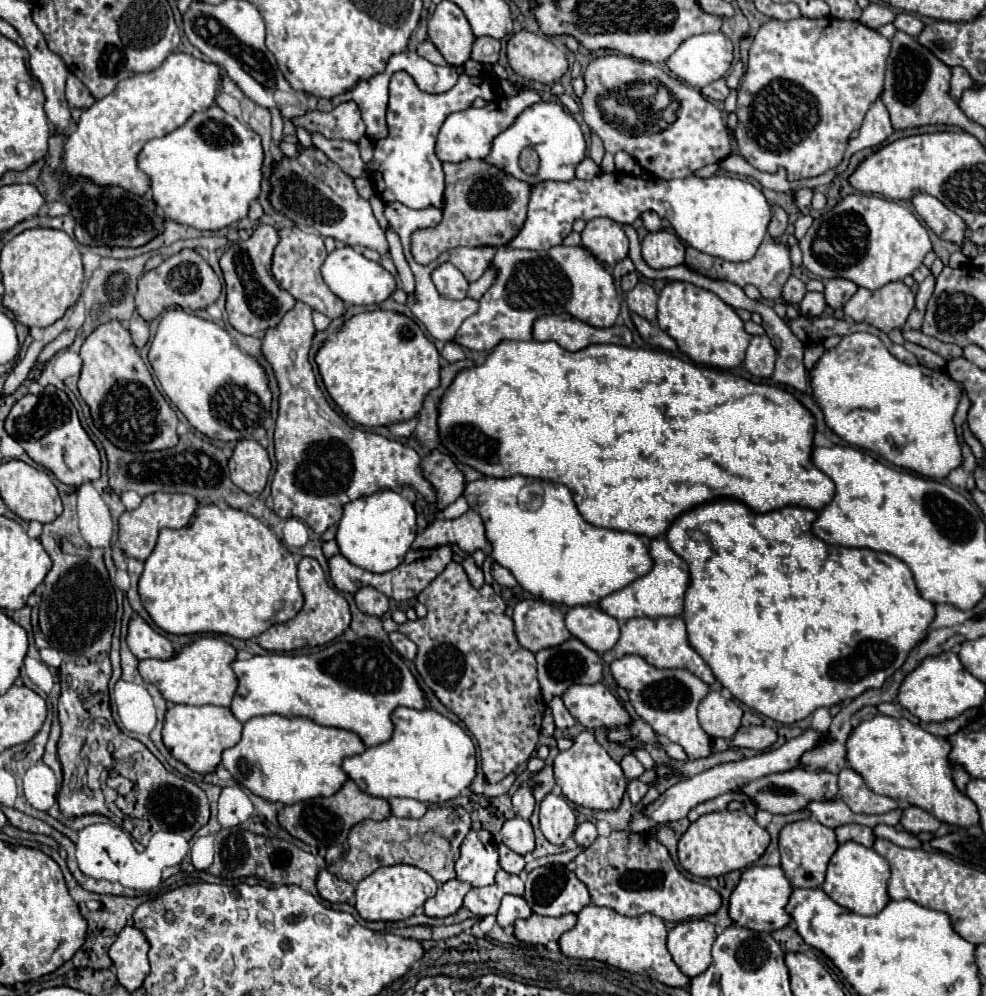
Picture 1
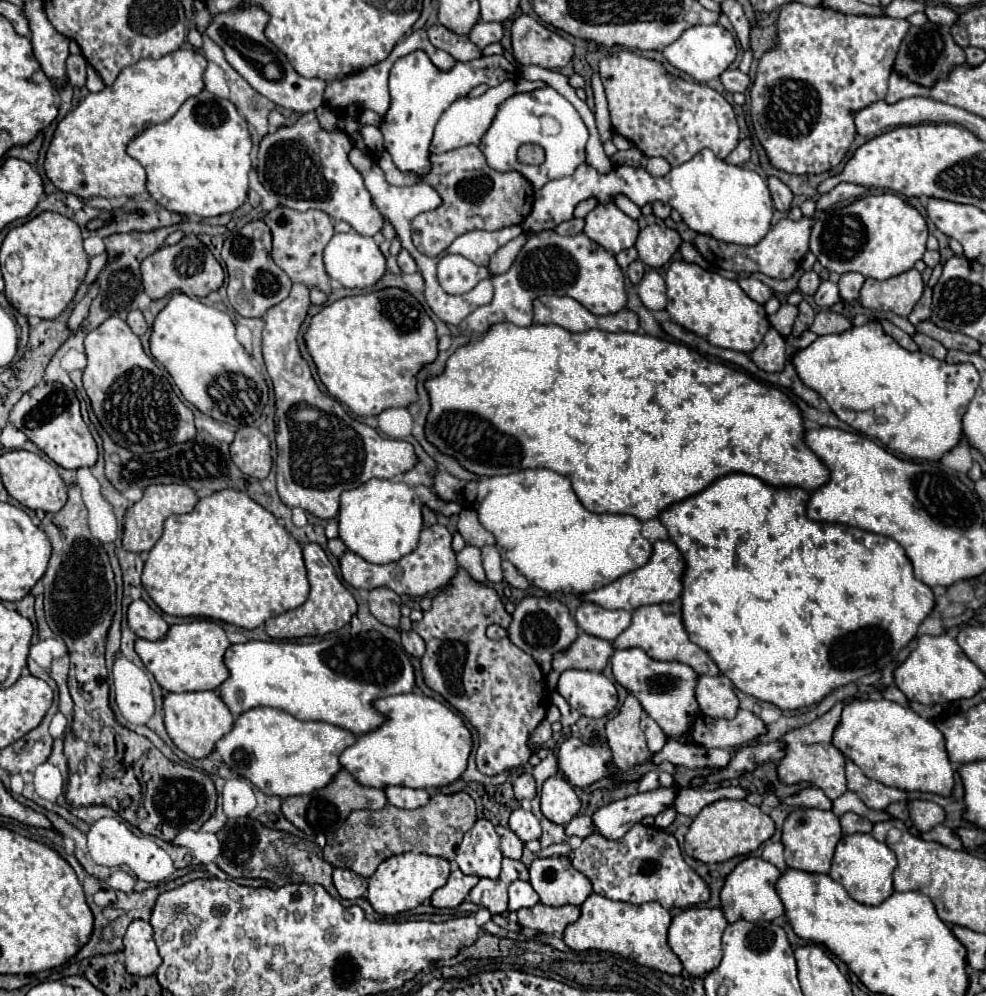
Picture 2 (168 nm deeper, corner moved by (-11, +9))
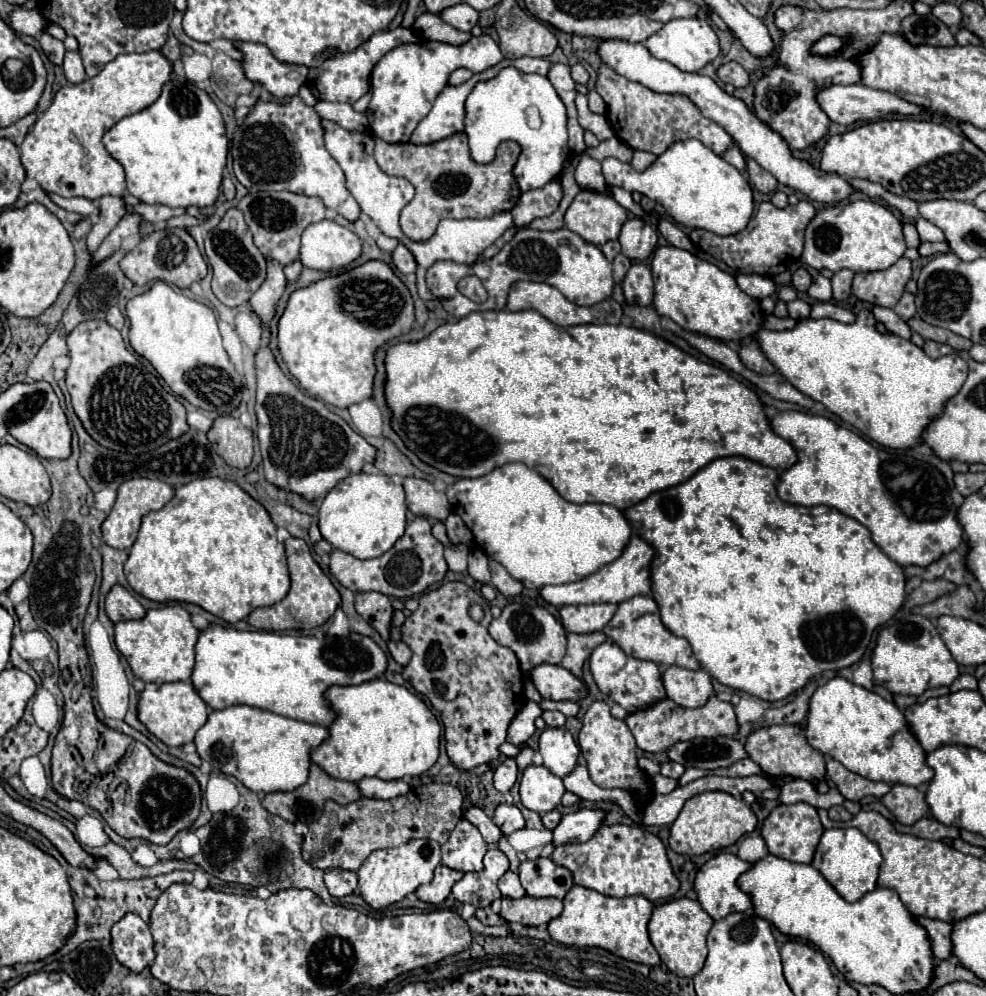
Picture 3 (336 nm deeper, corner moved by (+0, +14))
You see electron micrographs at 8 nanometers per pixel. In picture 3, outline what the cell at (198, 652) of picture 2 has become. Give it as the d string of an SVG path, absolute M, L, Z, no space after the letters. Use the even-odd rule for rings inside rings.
M164 605L158 609L148 609L142 619L128 619L114 623L114 643L116 649L128 661L132 673L150 683L170 683L188 681L194 665L194 645L198 629L192 625L190 615L180 605Z

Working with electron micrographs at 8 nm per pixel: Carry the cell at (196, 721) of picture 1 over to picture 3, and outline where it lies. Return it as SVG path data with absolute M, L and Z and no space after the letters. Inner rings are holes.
M176 681L176 683L162 683L162 685L146 683L138 701L138 719L164 745L180 747L184 743L190 743L192 737L196 735L196 729L204 725L204 721L208 719L208 707L192 689L190 681Z

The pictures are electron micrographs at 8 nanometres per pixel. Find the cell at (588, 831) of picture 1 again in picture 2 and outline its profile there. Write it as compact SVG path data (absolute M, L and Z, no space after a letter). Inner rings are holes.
M579 814L575 816L567 826L565 826L565 834L567 836L579 836L579 838L587 838L595 832L595 824L591 820L591 816Z

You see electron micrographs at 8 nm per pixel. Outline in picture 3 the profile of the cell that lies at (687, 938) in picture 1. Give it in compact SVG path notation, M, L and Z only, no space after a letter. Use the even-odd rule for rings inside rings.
M682 897L656 905L648 921L650 941L660 953L662 963L678 977L694 977L706 961L706 937L714 919L700 907L698 901Z

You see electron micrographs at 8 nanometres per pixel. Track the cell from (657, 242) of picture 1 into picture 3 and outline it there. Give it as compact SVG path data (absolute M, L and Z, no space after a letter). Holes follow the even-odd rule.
M634 217L622 225L620 245L622 245L622 253L628 259L632 261L646 259L656 249L656 243L658 243L656 231L642 219Z

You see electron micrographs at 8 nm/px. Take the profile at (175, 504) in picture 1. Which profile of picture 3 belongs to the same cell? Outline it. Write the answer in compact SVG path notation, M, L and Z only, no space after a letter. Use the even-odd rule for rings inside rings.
M128 479L118 487L118 497L116 503L112 507L112 511L108 513L108 517L102 523L102 539L106 545L114 547L114 549L130 549L132 543L136 541L142 517L154 509L164 507L170 499L172 499L172 487L164 481L156 481L156 479Z

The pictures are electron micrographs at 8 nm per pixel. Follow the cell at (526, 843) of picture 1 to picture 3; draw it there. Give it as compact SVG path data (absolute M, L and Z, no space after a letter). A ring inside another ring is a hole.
M502 803L494 811L494 823L508 837L510 833L514 833L514 831L524 827L524 817L522 817L522 813L520 813L520 809L516 805Z

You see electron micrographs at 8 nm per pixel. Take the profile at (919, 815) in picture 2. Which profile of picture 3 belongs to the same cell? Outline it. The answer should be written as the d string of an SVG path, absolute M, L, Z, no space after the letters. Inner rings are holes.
M892 785L892 789L882 797L882 803L902 825L912 825L928 813L924 793L908 785Z

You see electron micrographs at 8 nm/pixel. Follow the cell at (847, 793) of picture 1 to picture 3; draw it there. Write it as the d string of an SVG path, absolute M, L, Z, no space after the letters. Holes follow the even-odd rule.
M826 757L826 773L836 783L838 791L850 801L860 801L866 795L882 797L890 789L888 783L882 783L882 781L876 783L876 781L864 779L864 777L852 773L852 771L848 771L840 761L830 759L830 757Z

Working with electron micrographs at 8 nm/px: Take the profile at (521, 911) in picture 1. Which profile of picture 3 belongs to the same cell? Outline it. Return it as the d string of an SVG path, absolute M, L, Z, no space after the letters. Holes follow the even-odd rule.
M506 871L506 873L500 877L498 889L500 889L500 893L502 893L504 897L510 897L510 899L520 899L520 897L526 895L526 891L524 891L524 887L520 885L520 879L518 879L518 875L516 875L514 871Z

